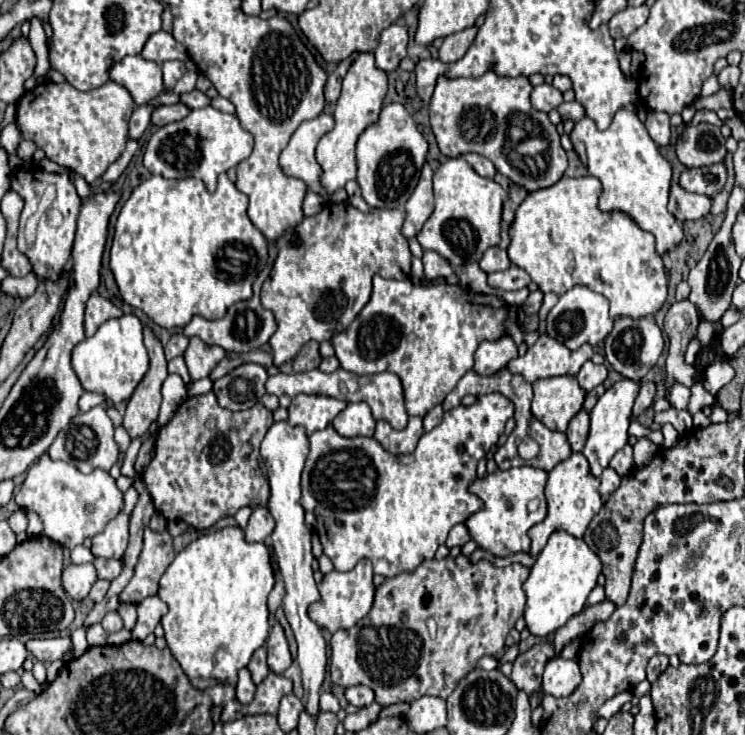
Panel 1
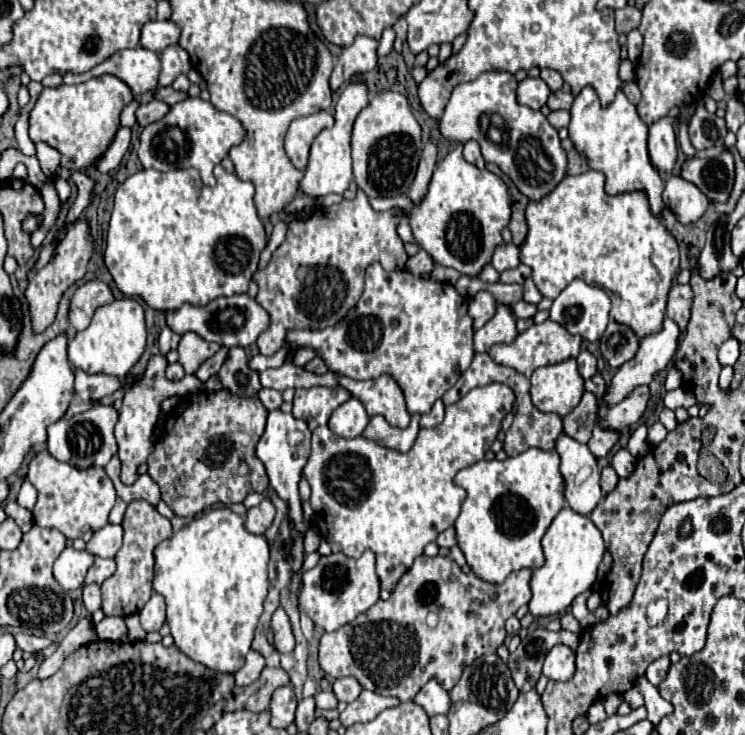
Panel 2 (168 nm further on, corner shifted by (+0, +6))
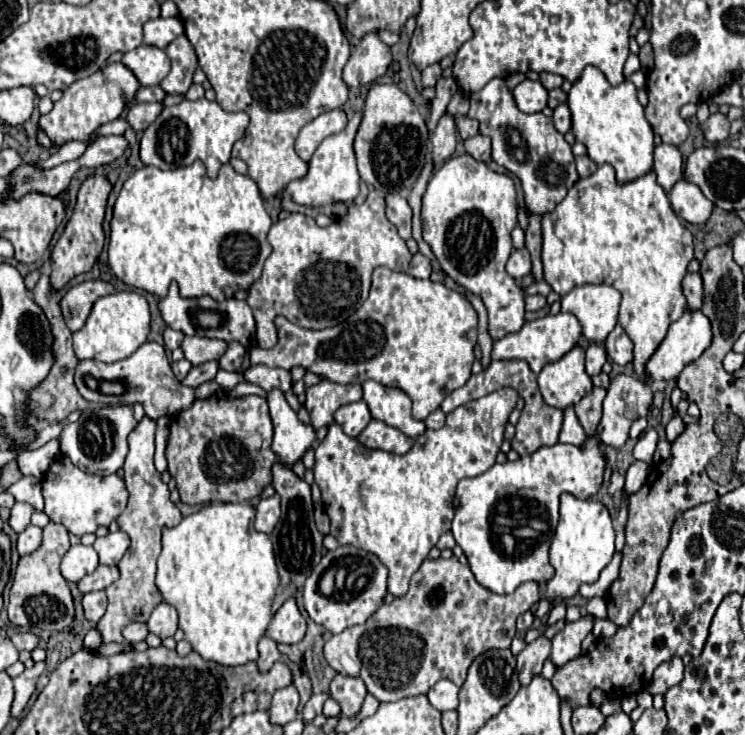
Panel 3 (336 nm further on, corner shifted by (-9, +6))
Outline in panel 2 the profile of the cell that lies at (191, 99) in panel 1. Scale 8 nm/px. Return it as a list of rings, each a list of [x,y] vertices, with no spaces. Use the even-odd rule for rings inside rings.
[[[155,87],[155,89],[153,89],[153,97],[159,99],[159,101],[163,101],[163,103],[167,103],[167,105],[175,105],[175,103],[183,101],[183,99],[187,97],[187,93],[175,91],[175,89],[171,89],[171,87]]]

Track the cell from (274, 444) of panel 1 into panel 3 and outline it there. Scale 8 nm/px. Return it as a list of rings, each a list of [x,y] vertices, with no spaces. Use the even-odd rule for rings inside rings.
[[[280,389],[268,391],[266,401],[270,405],[270,417],[274,423],[272,451],[280,463],[292,469],[294,463],[302,461],[304,453],[316,443],[316,431],[312,425],[306,425],[296,417]]]

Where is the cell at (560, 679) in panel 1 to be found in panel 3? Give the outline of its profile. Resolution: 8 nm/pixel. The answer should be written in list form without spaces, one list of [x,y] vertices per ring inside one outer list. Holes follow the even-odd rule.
[[[590,615],[578,619],[576,623],[566,623],[566,627],[552,639],[552,663],[556,667],[564,667],[568,661],[578,659],[582,655],[582,641],[592,631]]]

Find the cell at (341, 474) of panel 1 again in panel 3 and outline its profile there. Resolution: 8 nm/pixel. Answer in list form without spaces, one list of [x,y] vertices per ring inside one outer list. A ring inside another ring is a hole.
[[[502,387],[480,399],[460,405],[448,413],[446,425],[442,429],[426,429],[426,433],[420,435],[414,447],[404,455],[368,449],[358,439],[344,435],[340,425],[332,423],[328,427],[326,437],[314,451],[314,481],[320,487],[322,503],[330,517],[330,535],[334,535],[340,545],[354,545],[378,555],[380,561],[388,567],[388,593],[394,597],[406,595],[410,577],[428,557],[428,551],[438,543],[440,535],[450,531],[458,481],[480,475],[496,463],[496,455],[504,441],[504,427],[508,423],[508,415],[516,407],[516,401],[518,391],[512,387]]]

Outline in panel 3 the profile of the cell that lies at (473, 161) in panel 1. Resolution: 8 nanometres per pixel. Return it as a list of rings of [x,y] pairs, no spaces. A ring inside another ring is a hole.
[[[476,135],[476,137],[468,139],[468,141],[464,141],[464,147],[474,159],[484,161],[484,163],[490,161],[490,139],[488,137]]]

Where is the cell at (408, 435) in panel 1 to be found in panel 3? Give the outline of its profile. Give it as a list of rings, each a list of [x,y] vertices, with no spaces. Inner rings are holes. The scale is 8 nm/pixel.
[[[372,419],[368,427],[358,435],[358,441],[368,449],[382,449],[390,453],[408,453],[414,445],[414,439],[404,435],[400,429],[386,425],[384,421]]]

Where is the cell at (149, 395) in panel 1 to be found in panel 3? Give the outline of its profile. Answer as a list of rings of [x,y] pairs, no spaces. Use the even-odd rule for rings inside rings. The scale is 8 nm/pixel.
[[[144,417],[136,429],[128,435],[128,445],[130,453],[124,461],[124,481],[128,487],[128,505],[116,519],[120,529],[128,533],[132,539],[128,551],[120,559],[120,579],[114,581],[106,593],[108,593],[108,609],[102,615],[102,619],[96,623],[98,631],[102,633],[104,643],[116,641],[124,643],[122,629],[124,625],[132,621],[148,621],[152,609],[162,601],[162,593],[158,591],[154,583],[156,575],[156,557],[160,555],[160,543],[162,543],[162,529],[166,527],[176,527],[182,521],[182,515],[178,507],[170,501],[170,491],[168,487],[160,481],[160,473],[154,467],[154,431],[156,431],[156,421],[150,417]]]

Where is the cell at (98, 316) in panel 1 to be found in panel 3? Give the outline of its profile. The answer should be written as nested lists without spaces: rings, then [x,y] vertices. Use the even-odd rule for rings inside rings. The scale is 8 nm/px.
[[[102,279],[98,281],[84,281],[76,287],[72,287],[64,299],[62,299],[62,313],[64,313],[64,321],[70,327],[70,331],[78,331],[84,327],[92,305],[106,295],[112,295],[116,289],[112,287],[112,283],[106,283]]]

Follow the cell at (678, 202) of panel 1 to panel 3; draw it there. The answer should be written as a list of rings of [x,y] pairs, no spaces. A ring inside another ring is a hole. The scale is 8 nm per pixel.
[[[680,179],[672,187],[670,203],[672,203],[672,207],[674,207],[678,217],[682,217],[688,223],[696,223],[696,225],[698,223],[706,223],[710,213],[712,213],[712,209],[714,209],[714,203],[704,197],[700,187],[692,185],[686,179]]]

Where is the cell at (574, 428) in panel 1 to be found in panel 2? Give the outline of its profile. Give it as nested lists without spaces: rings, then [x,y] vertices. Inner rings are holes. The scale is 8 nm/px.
[[[585,391],[581,403],[563,417],[563,431],[579,443],[591,439],[591,431],[597,423],[597,399],[593,393]]]

